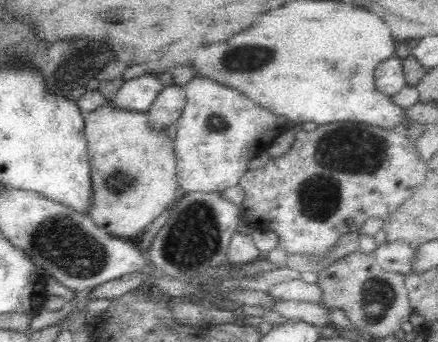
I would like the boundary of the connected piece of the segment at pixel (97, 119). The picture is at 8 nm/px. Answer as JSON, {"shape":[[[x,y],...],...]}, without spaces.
{"shape":[[[108,100],[96,110],[84,114],[84,130],[94,196],[89,218],[110,235],[136,239],[142,229],[154,222],[178,198],[174,142],[164,128],[149,125],[147,112],[118,108]]]}

